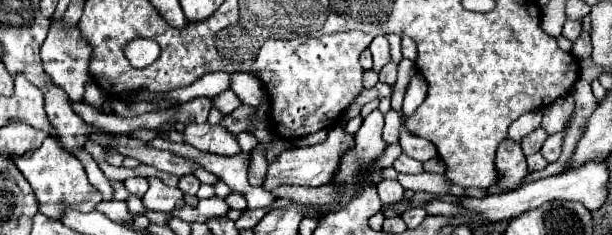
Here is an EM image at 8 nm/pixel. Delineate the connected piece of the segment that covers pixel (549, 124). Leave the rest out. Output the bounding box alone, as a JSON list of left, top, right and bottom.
[541,94,575,134]

